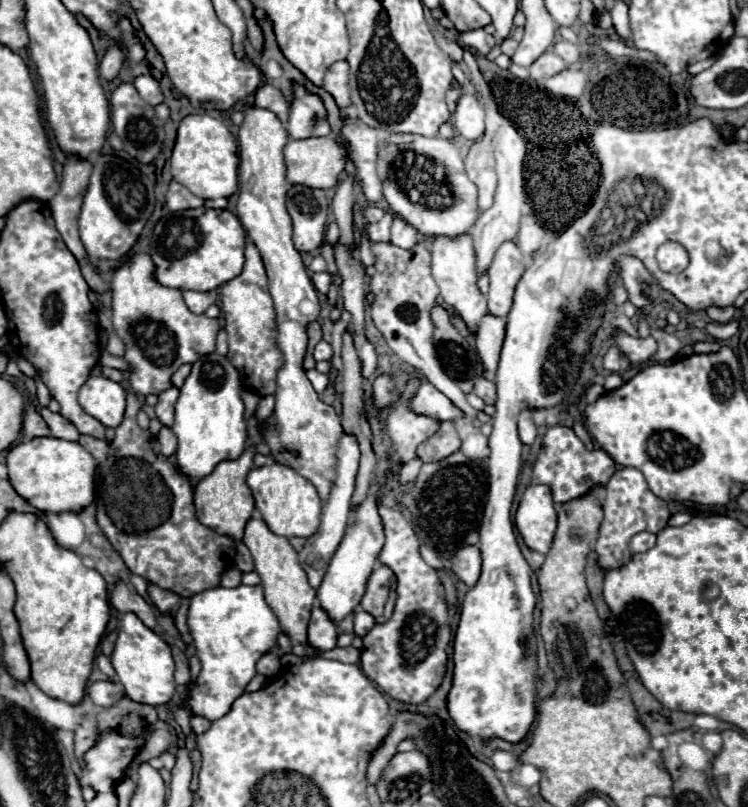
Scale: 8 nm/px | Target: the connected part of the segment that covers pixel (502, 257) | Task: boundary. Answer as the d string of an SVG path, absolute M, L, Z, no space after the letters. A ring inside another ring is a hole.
M508 240L496 250L496 256L488 268L490 292L488 292L488 310L496 316L506 316L512 308L512 296L518 280L522 278L522 252Z

